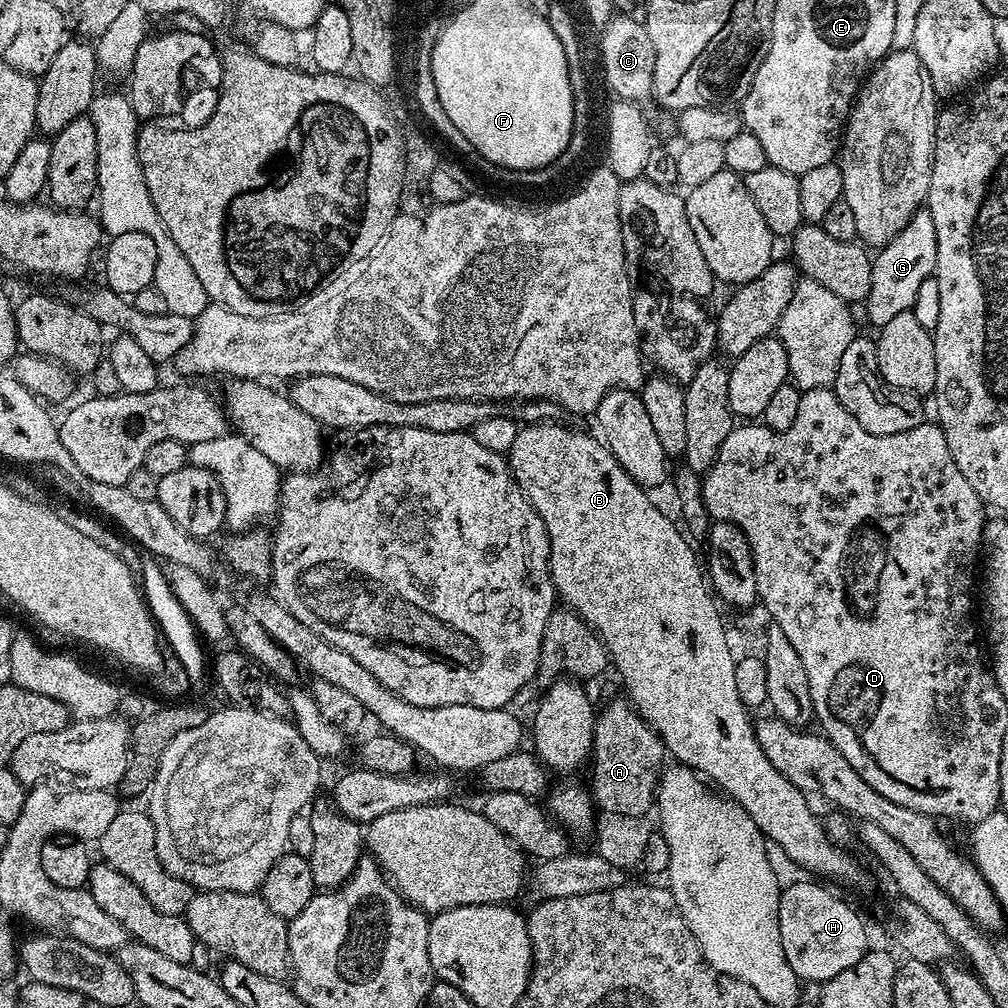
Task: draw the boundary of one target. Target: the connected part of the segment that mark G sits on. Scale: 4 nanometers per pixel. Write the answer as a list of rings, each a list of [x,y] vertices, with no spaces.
[[[921,206],[906,222],[906,226],[888,244],[875,253],[872,261],[872,292],[866,301],[868,320],[873,326],[890,322],[897,314],[910,312],[918,298],[918,289],[936,270],[936,239],[934,218]]]

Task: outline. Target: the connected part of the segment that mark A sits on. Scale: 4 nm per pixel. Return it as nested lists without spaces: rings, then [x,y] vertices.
[[[624,698],[610,700],[597,715],[598,743],[592,755],[593,803],[615,817],[624,815],[642,818],[655,805],[655,788],[659,768],[666,758],[661,738]]]

